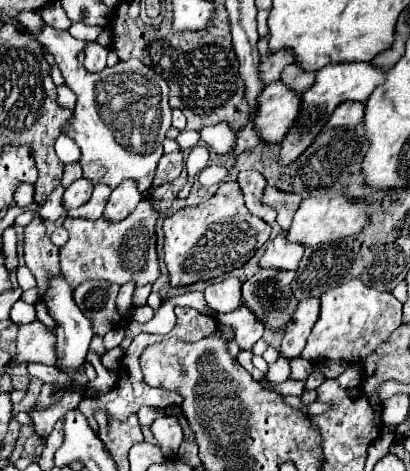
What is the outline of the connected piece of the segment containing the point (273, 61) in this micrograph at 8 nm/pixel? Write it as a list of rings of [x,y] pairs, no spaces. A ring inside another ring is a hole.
[[[267,35],[259,39],[259,55],[261,55],[259,71],[261,71],[261,77],[263,77],[265,85],[269,85],[271,81],[279,81],[281,71],[295,61],[293,49],[289,49],[289,47],[283,47],[283,49],[271,53],[269,51],[269,39],[267,39]]]

